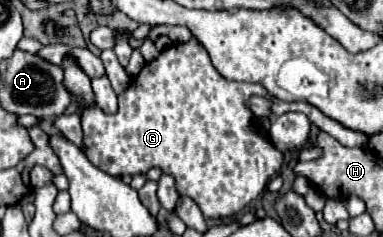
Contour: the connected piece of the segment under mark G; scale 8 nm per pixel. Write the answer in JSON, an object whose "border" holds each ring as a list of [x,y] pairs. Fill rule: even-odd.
{"border":[[[191,37],[191,41],[187,43],[175,43],[175,45],[169,45],[163,49],[163,53],[147,63],[141,73],[131,81],[129,89],[125,93],[119,95],[119,111],[113,113],[113,115],[107,115],[103,113],[99,107],[89,107],[83,111],[83,117],[81,117],[81,123],[83,123],[83,139],[85,139],[85,155],[87,159],[99,167],[101,171],[109,173],[109,175],[115,175],[115,177],[121,177],[121,175],[135,175],[135,173],[147,173],[151,167],[159,167],[165,175],[171,175],[175,179],[175,187],[179,191],[181,197],[191,197],[203,211],[203,215],[207,219],[225,219],[225,217],[233,217],[237,215],[247,203],[251,203],[259,193],[263,193],[263,189],[267,187],[270,177],[273,177],[275,173],[281,171],[281,163],[283,163],[283,155],[279,155],[279,151],[269,143],[267,137],[263,137],[259,131],[255,131],[253,127],[253,113],[249,111],[247,107],[247,97],[251,95],[261,95],[261,97],[267,97],[271,101],[271,107],[279,107],[279,111],[293,111],[295,109],[295,103],[285,103],[285,101],[279,101],[277,97],[269,95],[267,89],[259,83],[247,83],[247,81],[227,81],[223,79],[215,67],[211,65],[211,59],[207,55],[207,51],[199,45],[199,41],[195,37]]]}

